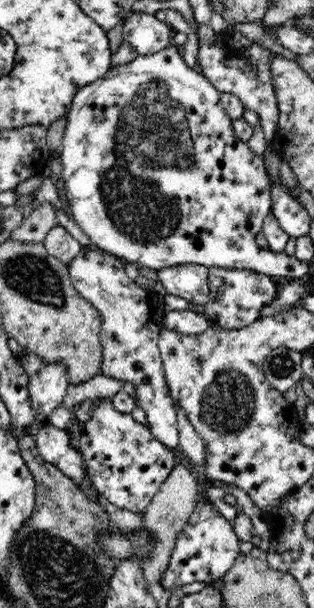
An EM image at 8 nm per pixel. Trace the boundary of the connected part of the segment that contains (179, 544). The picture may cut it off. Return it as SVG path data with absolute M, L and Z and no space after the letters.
M199 497L195 512L191 514L183 530L177 535L175 548L168 567L160 578L159 591L165 588L187 586L193 582L212 583L223 578L240 553L240 541L233 525L223 517L207 497Z

